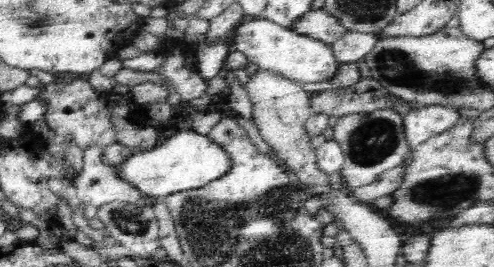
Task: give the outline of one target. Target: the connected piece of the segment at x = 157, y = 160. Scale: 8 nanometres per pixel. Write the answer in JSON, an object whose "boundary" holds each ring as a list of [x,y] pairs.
{"boundary":[[[175,130],[162,138],[149,150],[136,152],[123,165],[122,176],[127,178],[149,201],[166,198],[173,193],[200,189],[227,175],[232,169],[232,160],[210,137],[194,130]]]}

